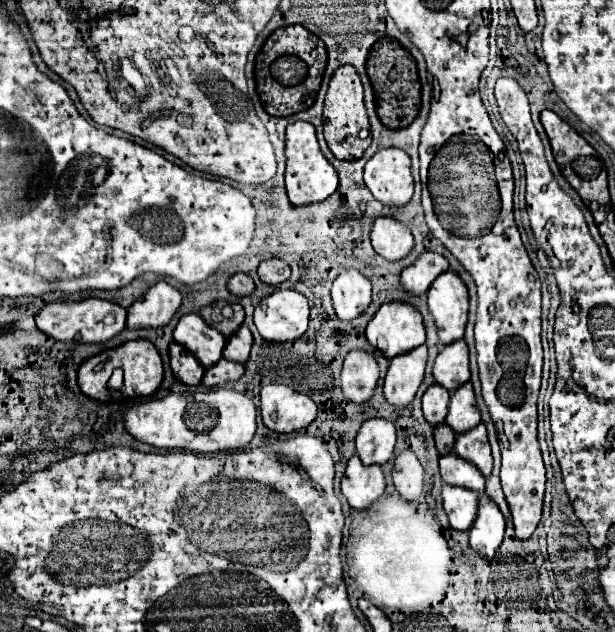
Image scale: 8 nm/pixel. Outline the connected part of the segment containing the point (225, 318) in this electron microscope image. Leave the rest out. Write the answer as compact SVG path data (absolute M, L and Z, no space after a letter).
M212 302L200 310L200 316L208 326L220 330L226 338L232 336L244 322L244 308L238 302Z

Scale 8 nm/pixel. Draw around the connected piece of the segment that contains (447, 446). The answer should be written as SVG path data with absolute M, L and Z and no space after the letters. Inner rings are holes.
M448 424L434 426L434 438L436 438L436 448L438 448L440 454L446 454L446 452L454 450L456 434L452 432L452 428L448 428Z

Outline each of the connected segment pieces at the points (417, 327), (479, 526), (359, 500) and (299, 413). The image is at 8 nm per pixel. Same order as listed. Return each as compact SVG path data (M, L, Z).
M394 300L378 308L368 322L366 338L386 358L394 358L424 344L426 330L420 312L412 304Z
M478 494L478 514L470 528L470 546L486 556L494 558L498 546L504 538L504 516L492 500L488 500L488 494Z
M354 454L348 460L346 474L342 478L342 494L354 510L366 510L384 494L384 474L380 466L364 466Z
M268 384L260 390L262 420L266 428L274 432L296 432L306 428L316 418L316 404L310 396L304 396L284 384Z

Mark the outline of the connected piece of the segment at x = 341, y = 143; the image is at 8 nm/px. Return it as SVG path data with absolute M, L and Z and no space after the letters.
M340 66L332 74L332 80L326 92L326 104L324 104L324 138L328 142L328 148L338 160L362 158L364 150L370 146L370 140L372 140L368 128L370 124L368 124L368 114L362 98L362 84L356 74L356 68Z

